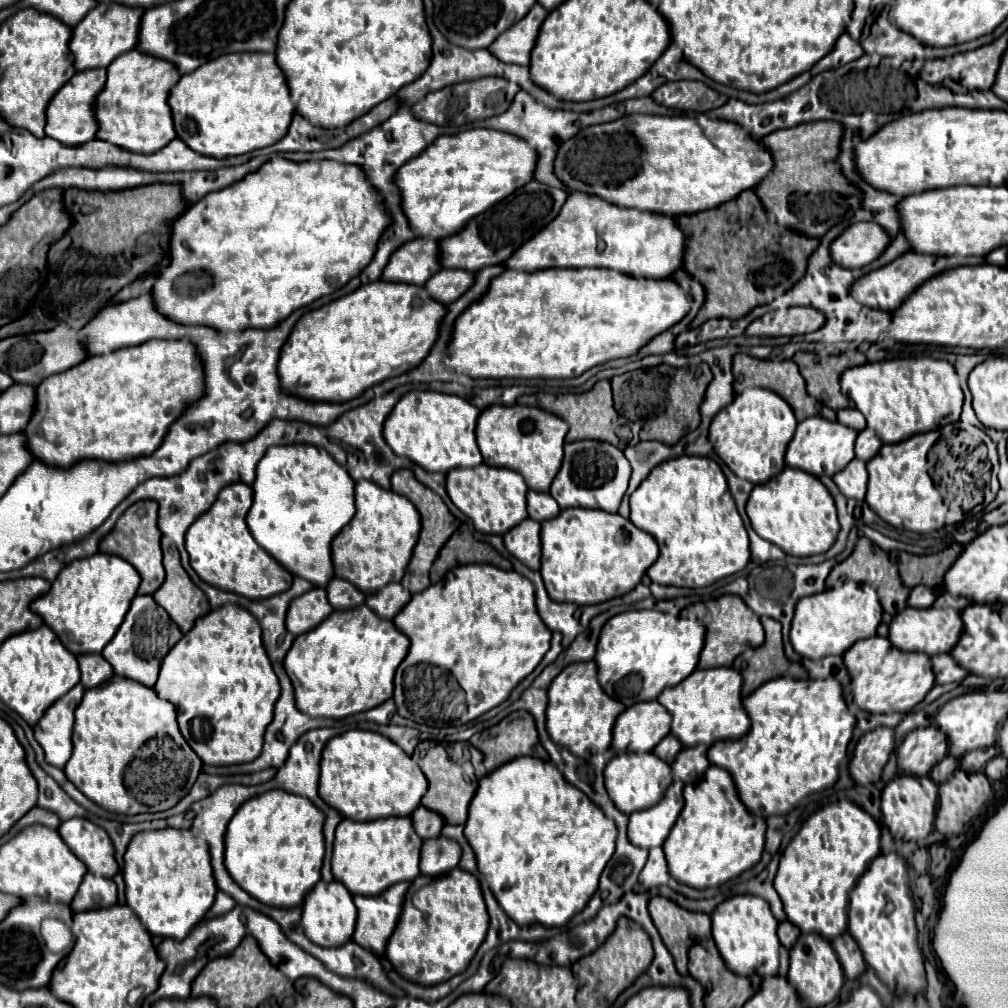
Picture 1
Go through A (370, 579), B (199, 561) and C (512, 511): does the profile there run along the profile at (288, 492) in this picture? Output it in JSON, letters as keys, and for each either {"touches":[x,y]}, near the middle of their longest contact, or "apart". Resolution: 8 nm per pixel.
{"A":{"touches":[341,529]},"B":{"touches":[257,542]},"C":"apart"}

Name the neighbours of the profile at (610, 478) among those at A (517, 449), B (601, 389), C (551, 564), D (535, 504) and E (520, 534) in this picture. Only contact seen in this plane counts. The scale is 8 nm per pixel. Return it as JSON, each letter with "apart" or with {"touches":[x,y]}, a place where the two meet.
{"A":{"touches":[559,467]},"B":{"touches":[594,439]},"C":{"touches":[590,508]},"D":{"touches":[555,500]},"E":"apart"}

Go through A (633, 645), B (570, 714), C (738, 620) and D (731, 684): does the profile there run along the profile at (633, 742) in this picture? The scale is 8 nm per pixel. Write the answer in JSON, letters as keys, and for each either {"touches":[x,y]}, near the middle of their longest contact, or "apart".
{"A":{"touches":[641,701]},"B":{"touches":[614,725]},"C":"apart","D":{"touches":[668,712]}}

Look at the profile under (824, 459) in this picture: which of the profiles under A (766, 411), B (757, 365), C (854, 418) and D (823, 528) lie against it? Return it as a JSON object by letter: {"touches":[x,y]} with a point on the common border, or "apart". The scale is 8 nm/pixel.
{"A":{"touches":[788,445]},"B":{"touches":[809,417]},"C":{"touches":[847,425]},"D":{"touches":[803,471]}}

